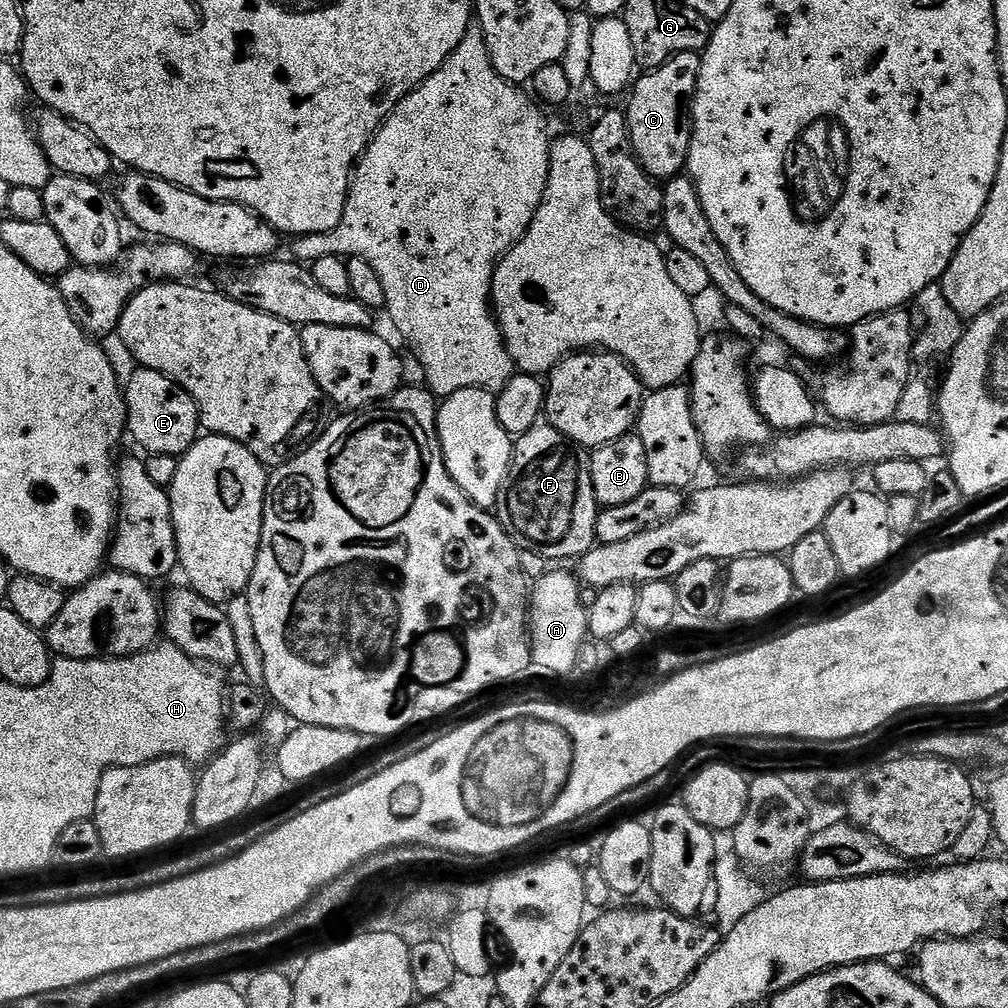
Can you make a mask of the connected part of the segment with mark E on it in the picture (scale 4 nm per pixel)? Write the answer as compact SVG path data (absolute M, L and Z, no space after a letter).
M137 367L135 371L123 389L127 431L145 448L145 453L183 456L202 432L200 411L194 398L166 378L166 374L158 374L158 370Z

